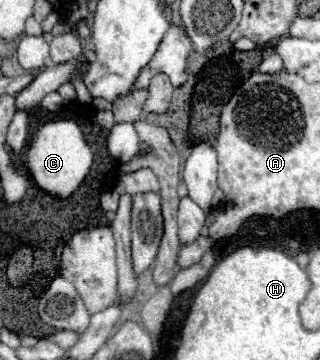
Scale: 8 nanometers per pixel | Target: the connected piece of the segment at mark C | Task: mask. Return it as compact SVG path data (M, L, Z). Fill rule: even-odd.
M50 121L36 131L26 157L28 157L26 167L30 169L40 189L56 197L68 197L72 191L78 189L78 185L88 175L94 155L86 145L80 127L74 121Z

